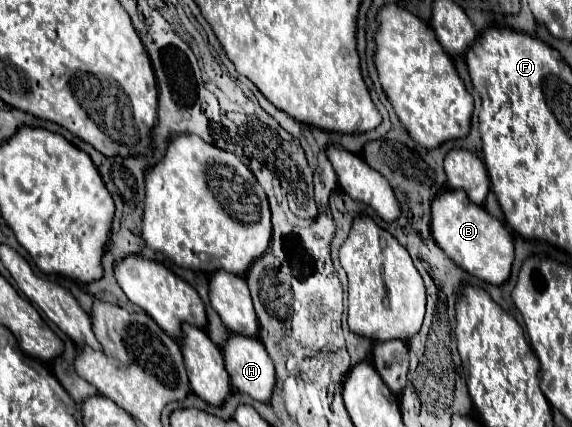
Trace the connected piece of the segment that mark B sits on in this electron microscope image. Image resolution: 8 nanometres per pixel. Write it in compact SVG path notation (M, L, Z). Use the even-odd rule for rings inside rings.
M463 189L443 191L431 205L431 233L437 245L451 257L463 271L469 275L491 283L501 285L509 279L513 265L513 235L493 215L489 215L481 205L475 205L467 199Z

